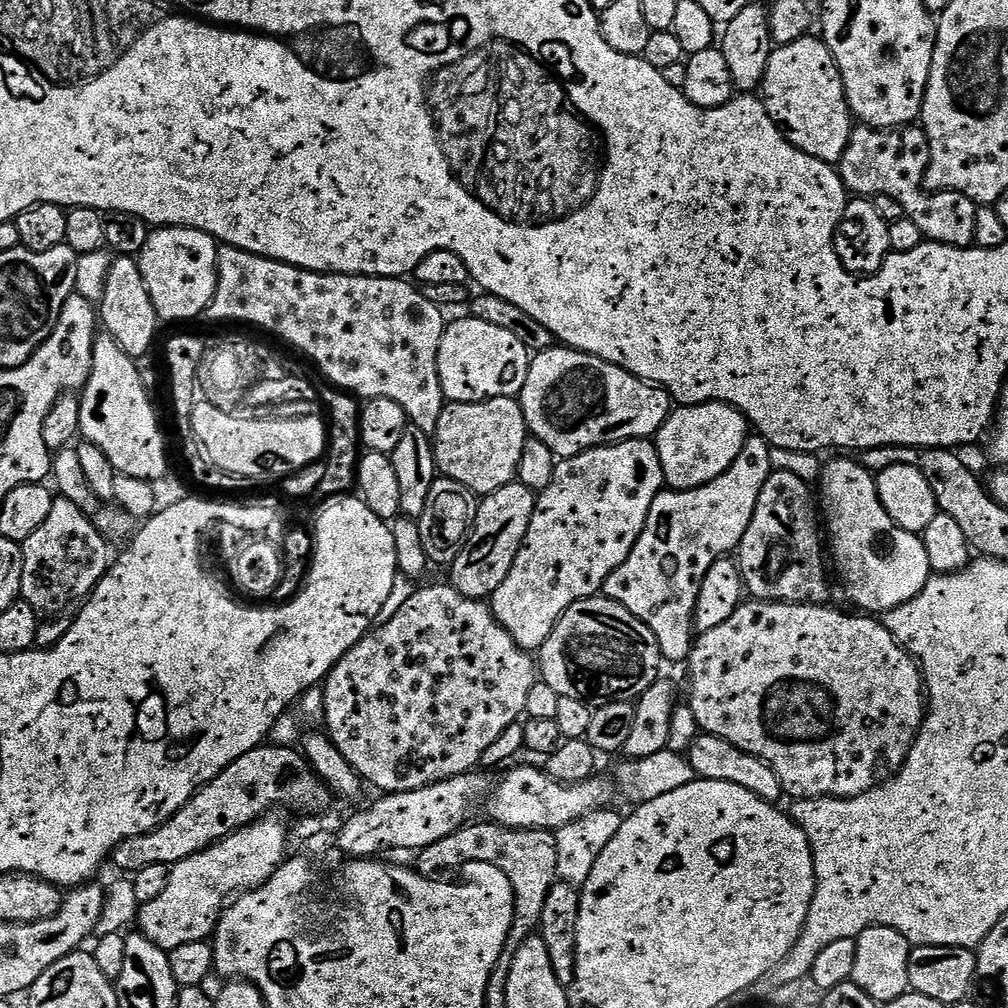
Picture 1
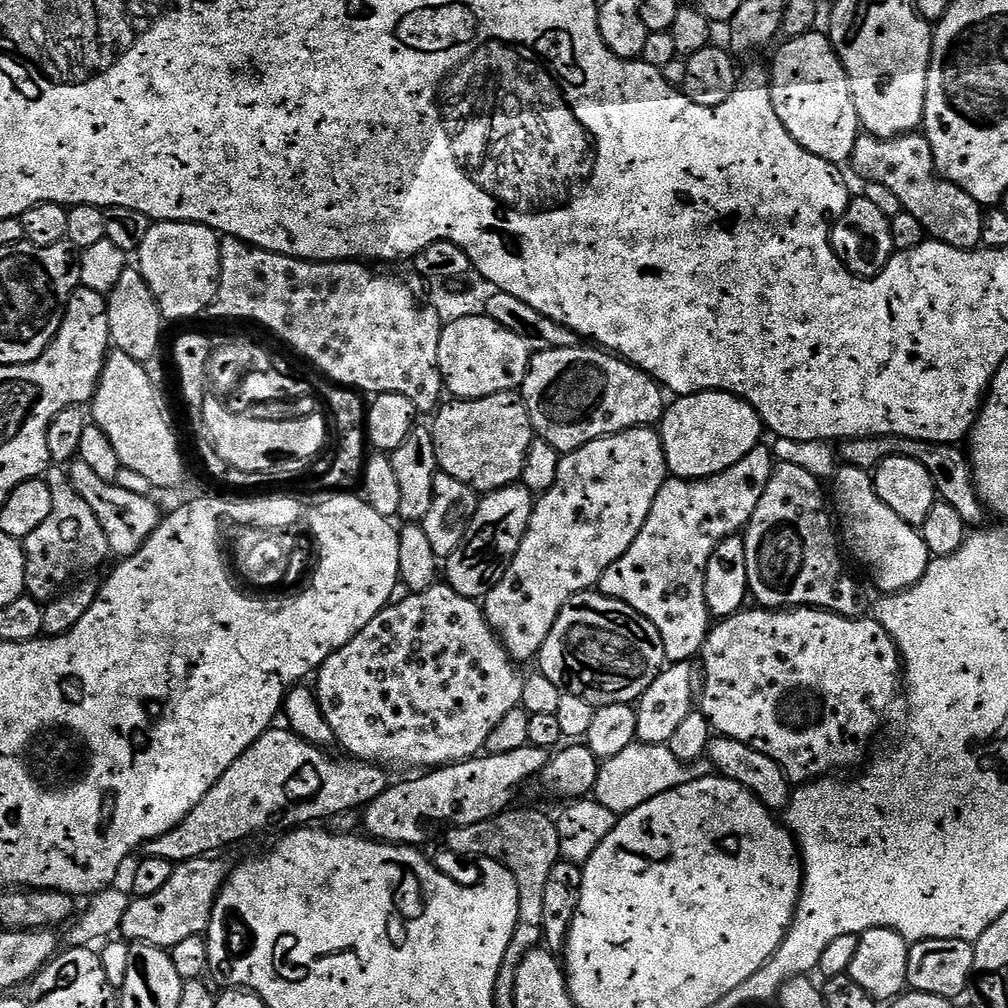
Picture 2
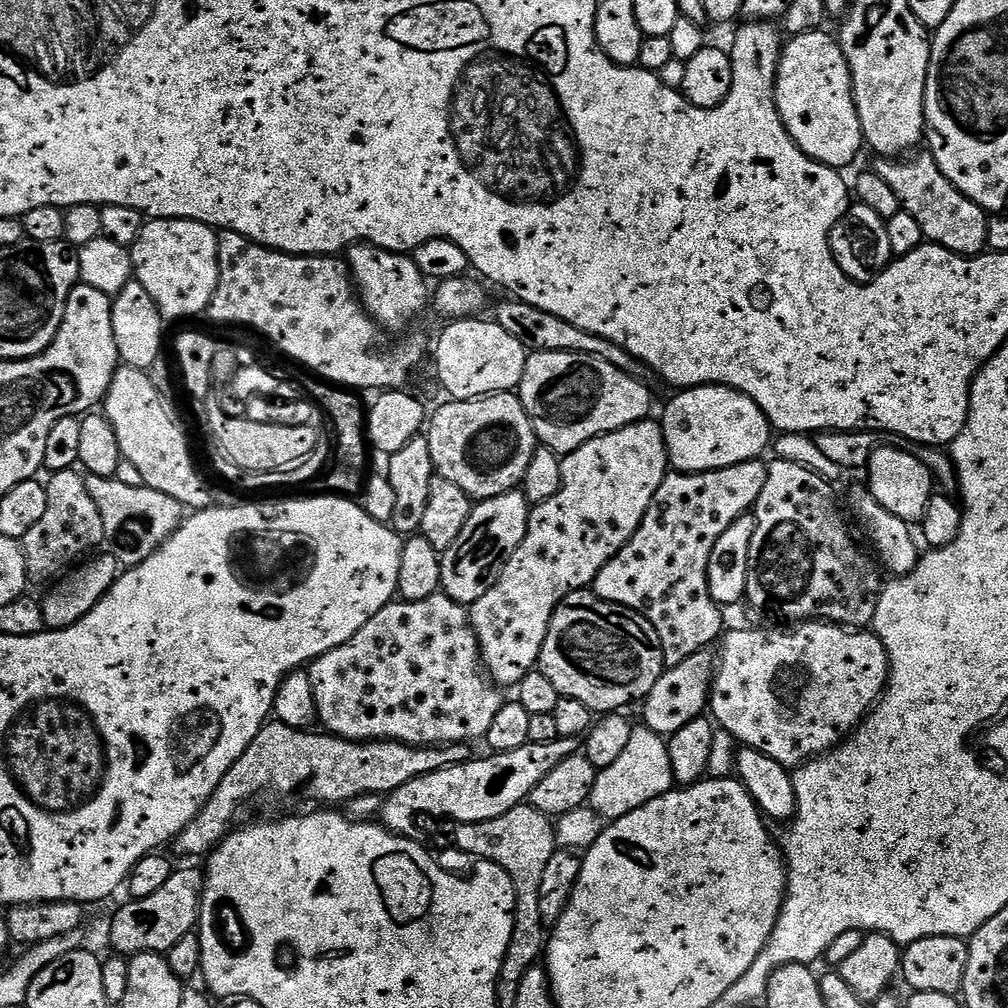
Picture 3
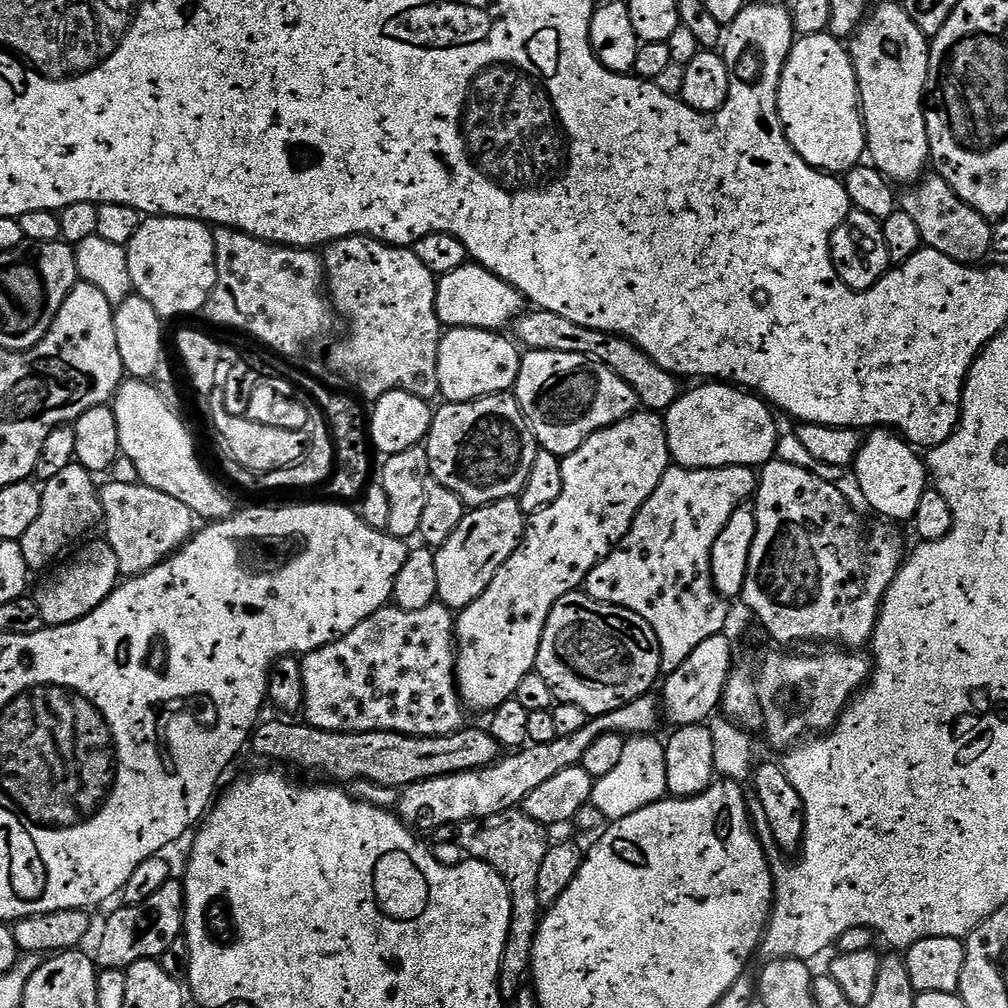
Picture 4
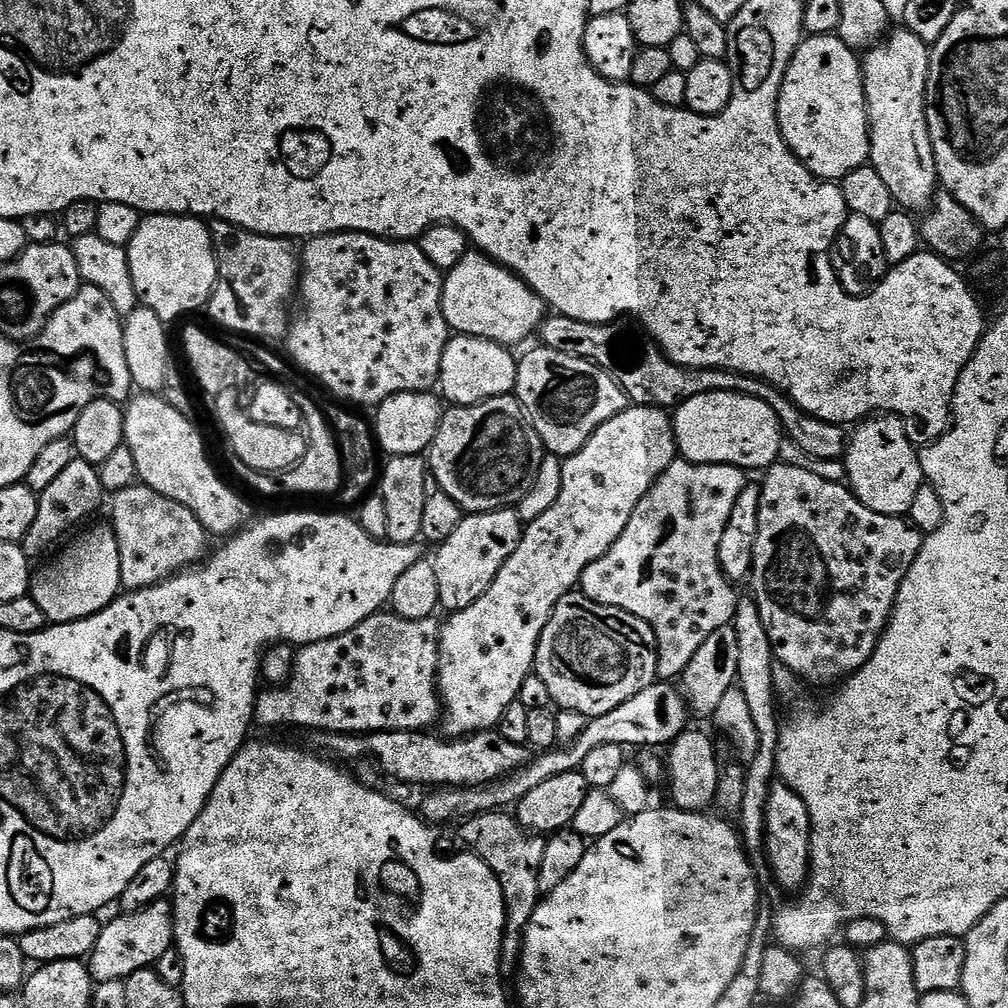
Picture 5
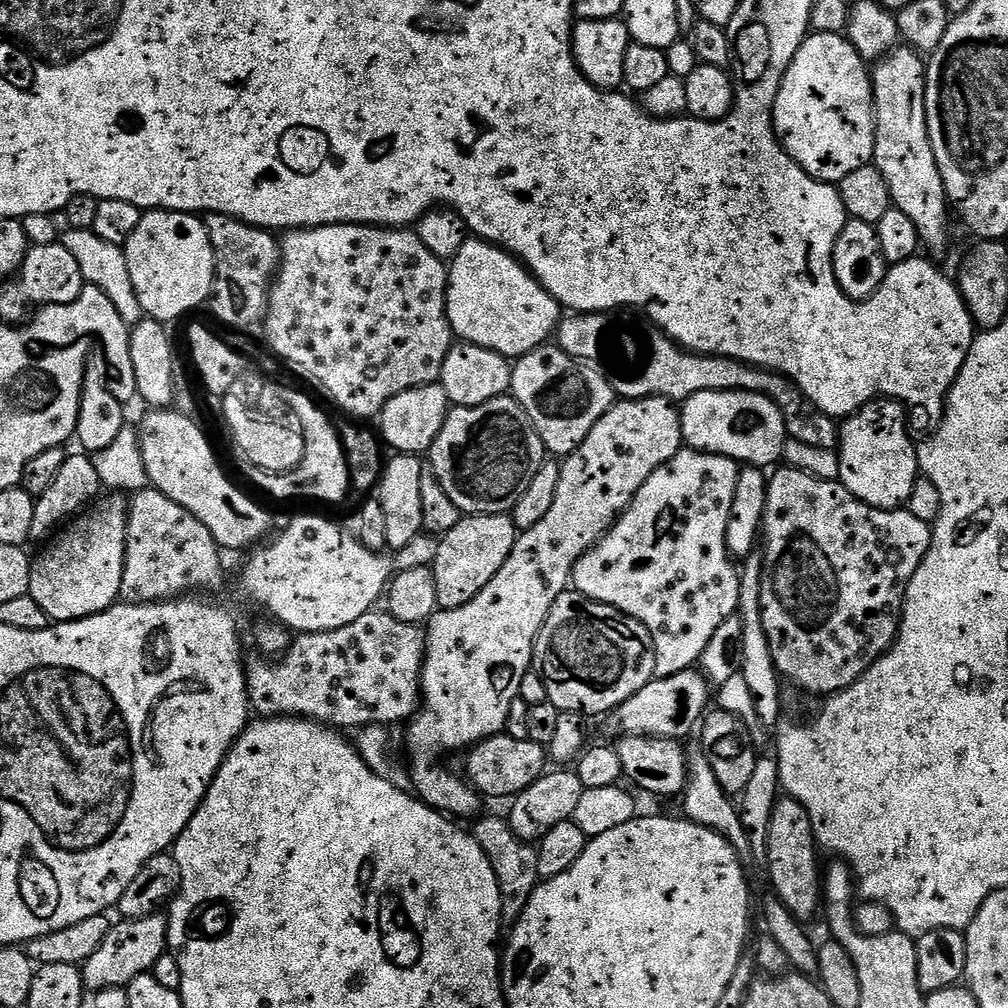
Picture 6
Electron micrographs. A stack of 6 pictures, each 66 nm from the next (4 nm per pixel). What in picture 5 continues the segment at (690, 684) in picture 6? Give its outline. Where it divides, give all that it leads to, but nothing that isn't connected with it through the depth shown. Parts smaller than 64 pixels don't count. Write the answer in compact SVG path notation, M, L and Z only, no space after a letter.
M675 683L651 684L646 686L646 690L634 694L634 698L626 698L626 702L622 702L622 706L609 710L606 714L591 717L586 730L582 730L582 734L578 734L578 738L574 738L574 742L561 744L533 755L527 764L514 770L502 780L482 784L477 788L443 787L439 790L429 791L429 796L421 802L420 808L418 807L419 815L429 825L437 826L436 824L444 824L447 820L457 819L456 821L459 821L461 818L476 816L479 812L511 809L519 800L526 798L526 794L530 794L530 790L534 790L541 782L546 782L547 779L554 778L557 774L570 774L577 771L582 766L582 762L586 762L586 754L590 754L590 750L594 750L598 746L623 744L629 749L663 749L675 742L678 734L686 731L690 724L688 716L690 717L688 701L685 700L683 691Z

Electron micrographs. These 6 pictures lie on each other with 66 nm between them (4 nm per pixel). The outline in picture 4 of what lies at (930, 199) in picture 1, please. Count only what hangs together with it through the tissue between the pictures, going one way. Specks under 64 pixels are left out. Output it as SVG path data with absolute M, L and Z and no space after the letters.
M928 174L919 182L905 187L898 200L899 211L910 214L918 226L918 234L922 234L922 245L938 250L938 254L946 254L946 258L954 258L954 262L969 266L979 265L992 252L993 221L988 220L974 206L966 206L954 190L950 190L950 182L935 174Z

